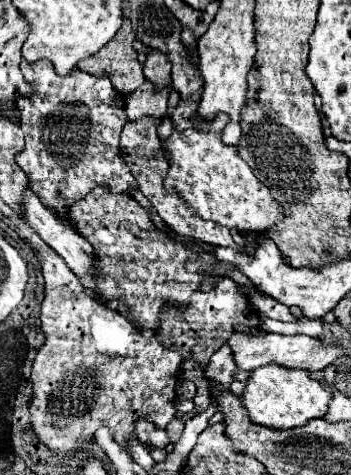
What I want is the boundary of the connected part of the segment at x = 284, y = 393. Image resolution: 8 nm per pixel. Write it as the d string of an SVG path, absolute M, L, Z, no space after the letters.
M263 366L251 372L243 390L243 406L253 424L287 430L307 424L313 418L323 418L327 414L327 404L331 392L317 380L309 378L307 370L289 370L283 366Z

